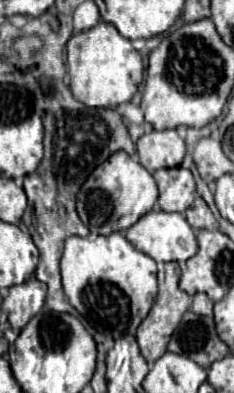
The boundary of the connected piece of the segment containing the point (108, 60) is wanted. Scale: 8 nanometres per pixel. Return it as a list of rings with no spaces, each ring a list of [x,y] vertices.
[[[99,21],[93,29],[75,33],[67,41],[67,73],[71,77],[71,93],[87,107],[115,109],[127,103],[143,81],[143,61],[131,41],[121,37],[113,25]]]

